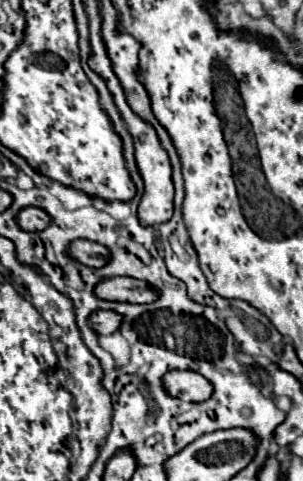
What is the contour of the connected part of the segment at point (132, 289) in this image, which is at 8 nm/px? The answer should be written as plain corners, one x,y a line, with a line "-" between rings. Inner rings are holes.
110,277
102,279
94,287
94,295
106,301
128,301
128,303
152,303
154,291
146,281
132,277

